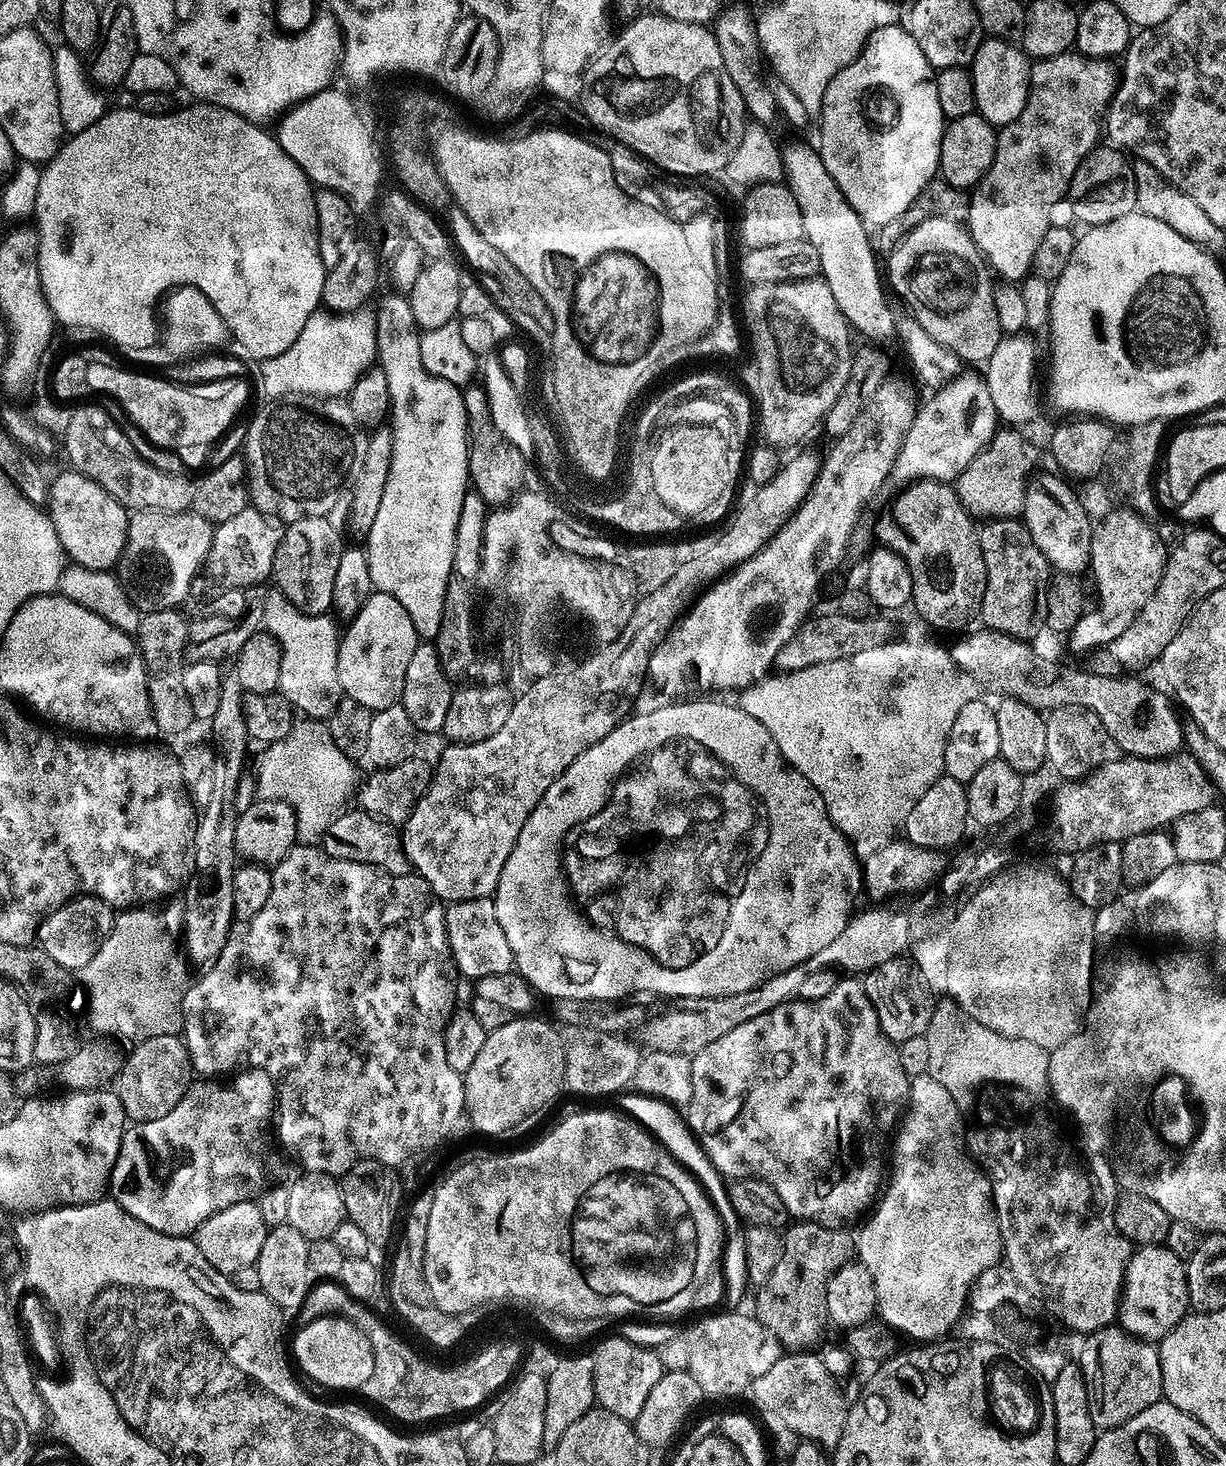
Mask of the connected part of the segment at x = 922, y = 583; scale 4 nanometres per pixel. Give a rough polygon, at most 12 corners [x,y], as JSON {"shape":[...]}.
{"shape":[[921,478],[879,543],[936,628],[977,615],[986,562],[951,483]]}

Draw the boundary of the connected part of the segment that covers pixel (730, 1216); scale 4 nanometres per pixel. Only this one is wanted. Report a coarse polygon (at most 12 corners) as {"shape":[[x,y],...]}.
{"shape":[[624,1092],[617,1107],[699,1181],[726,1221],[720,1264],[731,1307],[748,1293],[744,1226],[685,1117]]}

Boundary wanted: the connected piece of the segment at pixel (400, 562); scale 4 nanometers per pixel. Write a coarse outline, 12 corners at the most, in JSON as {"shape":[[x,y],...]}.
{"shape":[[411,299],[374,308],[392,457],[373,589],[435,641],[468,478],[461,389]]}

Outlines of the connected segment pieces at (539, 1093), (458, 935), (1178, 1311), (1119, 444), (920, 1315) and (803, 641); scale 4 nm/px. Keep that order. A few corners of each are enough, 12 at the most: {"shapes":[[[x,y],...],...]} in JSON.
{"shapes":[[[544,1020],[488,1033],[463,1073],[475,1131],[500,1136],[564,1083]],[[492,896],[445,907],[456,971],[513,971]],[[1137,1247],[1119,1327],[1159,1342],[1189,1312],[1185,1261]],[[1165,421],[1115,435],[1100,471],[1117,501],[1158,512],[1154,466]],[[911,1077],[854,1236],[888,1330],[936,1340],[1001,1263],[962,1109]],[[839,610],[805,620],[776,672],[838,662],[890,644],[884,614]]]}

